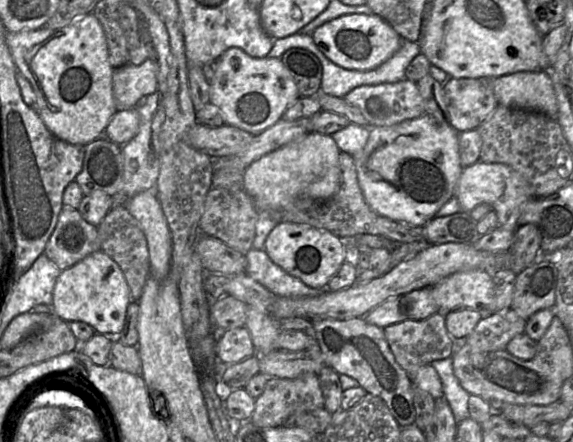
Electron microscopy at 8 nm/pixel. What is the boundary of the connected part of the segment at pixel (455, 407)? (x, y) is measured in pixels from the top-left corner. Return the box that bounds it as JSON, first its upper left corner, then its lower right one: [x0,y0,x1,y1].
[430,357,470,423]

